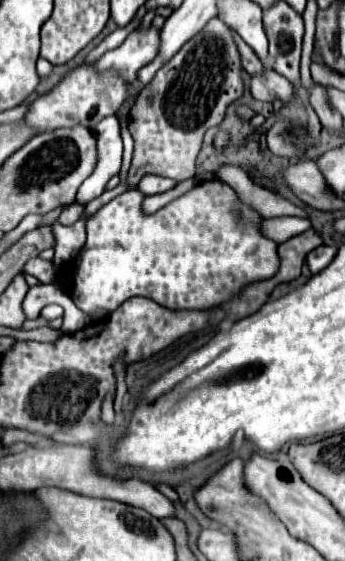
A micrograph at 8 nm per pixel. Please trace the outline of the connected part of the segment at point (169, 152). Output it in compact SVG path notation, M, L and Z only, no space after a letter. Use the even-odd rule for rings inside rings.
M211 18L205 28L187 40L185 46L139 92L127 124L135 142L129 168L131 186L135 186L145 174L165 176L175 182L195 176L195 158L201 150L205 132L219 126L227 106L239 100L245 92L241 56L235 40L231 44L231 36L231 30L219 18ZM183 72L185 84L175 84Z

